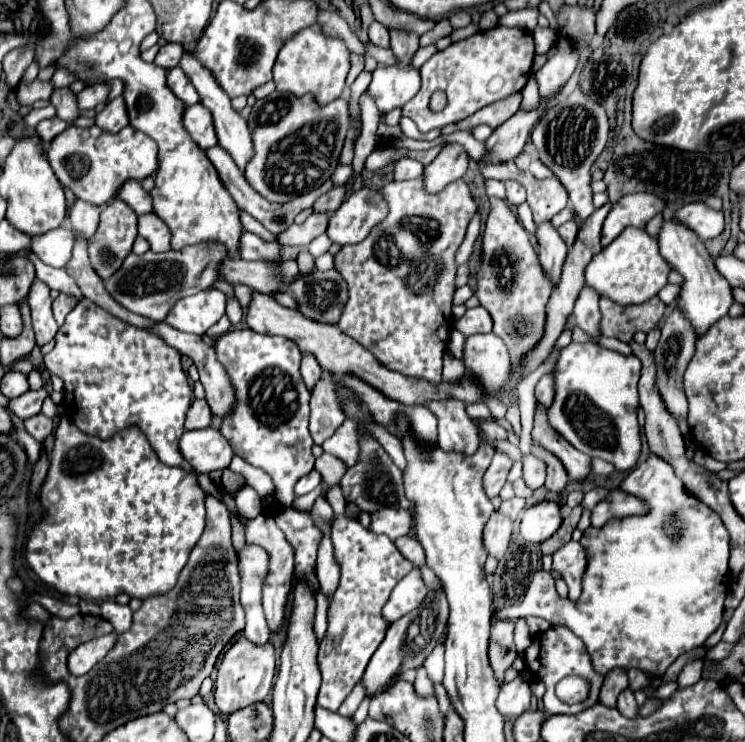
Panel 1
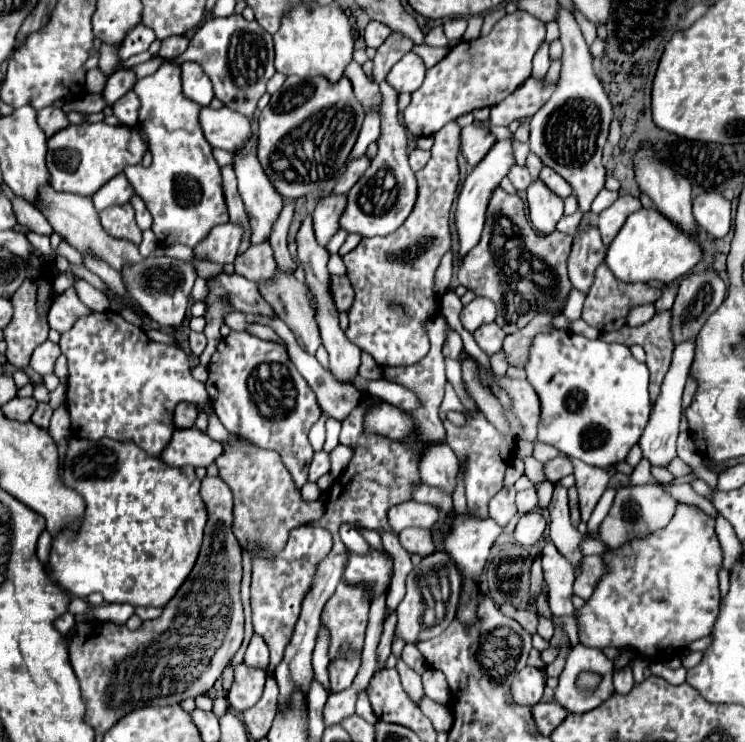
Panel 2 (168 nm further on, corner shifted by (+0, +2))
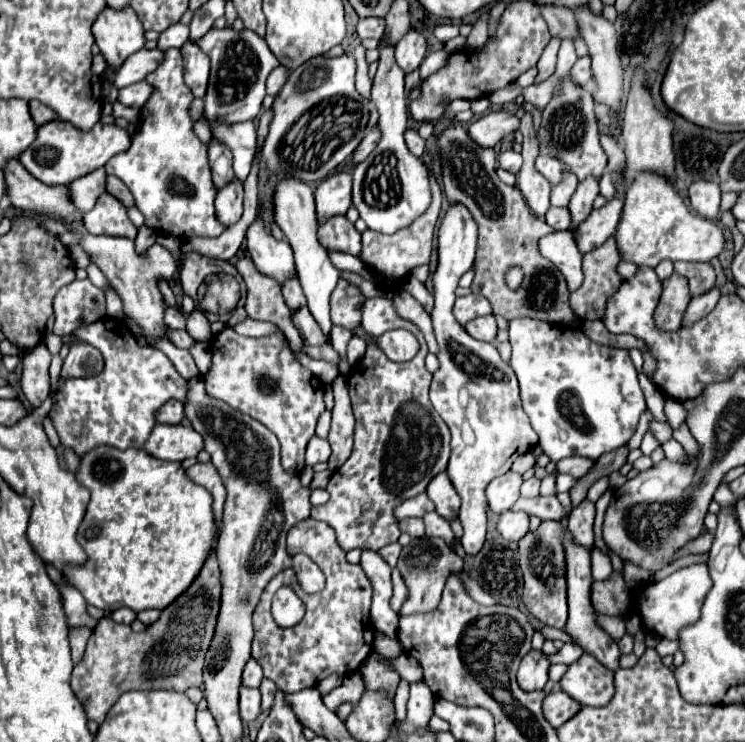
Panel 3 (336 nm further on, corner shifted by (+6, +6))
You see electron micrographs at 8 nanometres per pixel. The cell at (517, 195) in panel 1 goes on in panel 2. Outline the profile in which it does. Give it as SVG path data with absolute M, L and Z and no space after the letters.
M514 165L514 167L510 169L508 179L510 179L512 185L516 187L516 191L526 191L528 185L530 185L530 181L532 181L528 169L526 169L526 167L518 167L518 165Z

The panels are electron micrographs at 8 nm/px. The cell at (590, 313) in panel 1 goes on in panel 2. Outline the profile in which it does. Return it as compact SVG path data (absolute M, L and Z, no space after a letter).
M586 213L568 257L568 275L574 289L580 293L590 291L590 285L594 283L594 269L604 261L604 253L606 245L602 243L590 213Z

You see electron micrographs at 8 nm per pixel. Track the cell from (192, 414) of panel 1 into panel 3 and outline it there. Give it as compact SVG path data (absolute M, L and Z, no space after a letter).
M176 399L166 401L166 403L162 405L162 409L156 411L156 421L158 421L158 423L170 423L170 425L174 425L174 423L180 423L182 417L184 417L184 407L182 407L182 403L176 401Z

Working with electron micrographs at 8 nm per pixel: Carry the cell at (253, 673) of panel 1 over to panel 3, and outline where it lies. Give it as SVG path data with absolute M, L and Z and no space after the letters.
M240 689L240 717L244 723L252 723L260 715L260 691L258 689Z

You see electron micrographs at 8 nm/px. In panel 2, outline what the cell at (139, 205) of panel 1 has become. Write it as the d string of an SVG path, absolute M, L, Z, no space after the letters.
M120 173L112 181L108 181L102 189L98 189L98 193L92 195L92 201L94 201L96 211L102 211L112 205L126 205L126 203L130 203L130 197L134 197L134 195L136 195L134 187L126 179L126 175Z

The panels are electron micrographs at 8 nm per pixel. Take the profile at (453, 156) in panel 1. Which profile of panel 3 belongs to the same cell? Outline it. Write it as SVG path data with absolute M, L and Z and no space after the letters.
M492 111L468 127L470 137L482 147L494 147L520 127L520 119L508 111Z

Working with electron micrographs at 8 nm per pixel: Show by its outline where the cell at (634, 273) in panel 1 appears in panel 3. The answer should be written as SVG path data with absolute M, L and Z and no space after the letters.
M652 171L634 175L616 231L616 243L624 261L656 267L662 259L672 261L710 261L724 251L724 233L716 221L708 221L684 205L668 177Z

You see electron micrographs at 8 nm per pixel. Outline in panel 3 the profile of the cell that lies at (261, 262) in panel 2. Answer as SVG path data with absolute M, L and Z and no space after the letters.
M248 257L238 259L236 269L240 271L240 275L246 283L248 295L246 295L244 309L246 309L248 317L256 319L256 321L270 321L270 323L278 325L278 329L282 329L286 339L290 341L290 349L294 353L304 353L302 337L292 323L290 309L284 303L280 285L274 279L258 273L256 267L252 265L252 259L248 259Z

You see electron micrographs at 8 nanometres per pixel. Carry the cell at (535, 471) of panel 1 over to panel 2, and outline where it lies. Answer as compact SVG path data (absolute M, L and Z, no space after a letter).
M558 455L544 463L544 475L552 483L558 483L562 477L566 477L570 473L572 473L572 463L564 455Z

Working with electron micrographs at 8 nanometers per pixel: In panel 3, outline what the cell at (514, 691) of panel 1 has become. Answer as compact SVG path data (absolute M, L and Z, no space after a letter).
M528 651L528 655L522 659L520 669L518 669L518 685L524 691L538 691L544 689L548 681L548 669L550 661L542 651Z

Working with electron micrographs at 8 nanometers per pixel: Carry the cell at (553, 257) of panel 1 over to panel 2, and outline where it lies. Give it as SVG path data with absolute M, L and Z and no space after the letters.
M542 181L528 187L528 217L540 235L550 235L556 231L562 217L562 205L562 199L554 197L554 193Z

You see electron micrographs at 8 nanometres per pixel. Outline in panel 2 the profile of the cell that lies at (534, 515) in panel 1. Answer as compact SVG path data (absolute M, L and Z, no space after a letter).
M530 511L524 517L520 517L516 529L514 529L514 537L520 545L534 545L540 541L544 529L546 529L546 519L540 511Z

